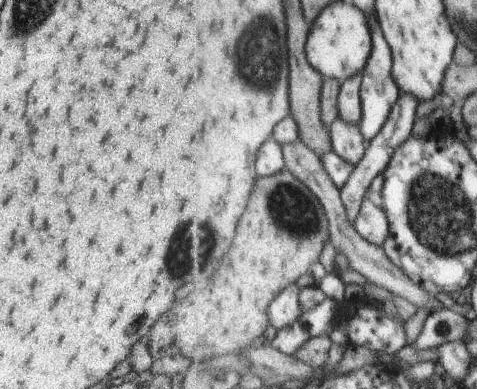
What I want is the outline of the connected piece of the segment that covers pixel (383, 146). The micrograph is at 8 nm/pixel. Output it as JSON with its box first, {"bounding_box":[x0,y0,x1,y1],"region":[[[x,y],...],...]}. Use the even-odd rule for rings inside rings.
{"bounding_box":[341,93,419,225],"region":[[[401,93],[401,99],[394,105],[394,109],[390,113],[390,119],[383,126],[379,135],[370,141],[363,159],[355,166],[347,183],[341,188],[341,197],[345,204],[349,221],[353,223],[353,225],[360,214],[360,209],[362,208],[361,203],[364,202],[365,193],[369,191],[373,179],[375,179],[379,173],[385,173],[386,167],[389,165],[397,149],[399,149],[399,146],[402,146],[403,143],[412,136],[411,133],[413,133],[413,127],[415,127],[413,123],[415,123],[415,115],[417,115],[419,102],[413,94]]]}

